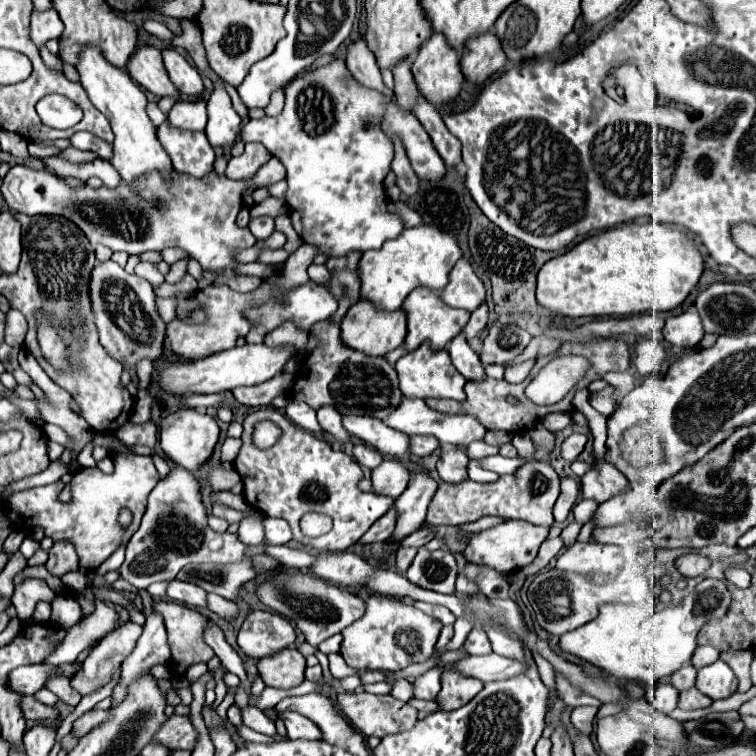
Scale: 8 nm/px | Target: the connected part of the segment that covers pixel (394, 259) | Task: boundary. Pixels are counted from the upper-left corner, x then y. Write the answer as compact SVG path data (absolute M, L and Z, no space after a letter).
M420 224L414 228L404 228L398 238L384 242L380 250L368 250L362 254L358 262L360 300L372 302L378 310L398 310L414 288L424 286L440 292L448 284L448 274L460 256L462 252L456 238L436 226Z

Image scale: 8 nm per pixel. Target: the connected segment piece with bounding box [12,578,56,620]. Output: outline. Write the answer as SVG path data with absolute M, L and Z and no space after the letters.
M28 578L24 582L20 582L16 586L16 592L12 596L12 602L14 602L14 608L18 612L18 618L20 620L26 620L34 614L34 608L40 600L46 600L46 602L52 602L54 600L54 592L48 588L48 584L44 580L38 580L38 578Z

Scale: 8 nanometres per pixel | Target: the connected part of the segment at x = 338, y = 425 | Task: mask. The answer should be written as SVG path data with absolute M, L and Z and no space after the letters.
M330 406L320 408L320 410L318 410L318 422L320 422L320 426L322 426L328 434L332 434L338 442L346 442L346 440L348 440L350 434L342 428L342 416L340 416L334 408L330 408Z

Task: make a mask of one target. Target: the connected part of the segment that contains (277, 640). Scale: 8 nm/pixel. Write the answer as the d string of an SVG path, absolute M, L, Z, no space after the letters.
M254 610L242 624L238 632L238 646L248 658L264 658L276 654L296 640L292 624L272 612Z

